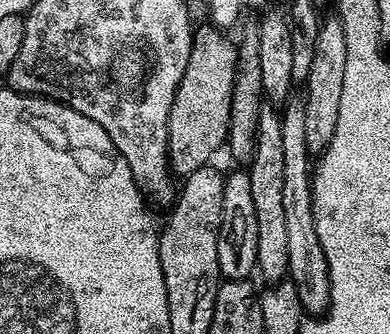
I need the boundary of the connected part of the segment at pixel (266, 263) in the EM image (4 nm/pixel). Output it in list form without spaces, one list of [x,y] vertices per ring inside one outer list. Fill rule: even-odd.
[[[265,107],[257,119],[257,143],[253,151],[253,159],[249,163],[249,183],[253,187],[253,207],[257,210],[257,266],[258,276],[263,276],[267,283],[282,281],[288,276],[289,242],[285,228],[285,210],[283,210],[283,188],[285,187],[285,150],[281,139],[282,116],[275,113],[274,108]]]

